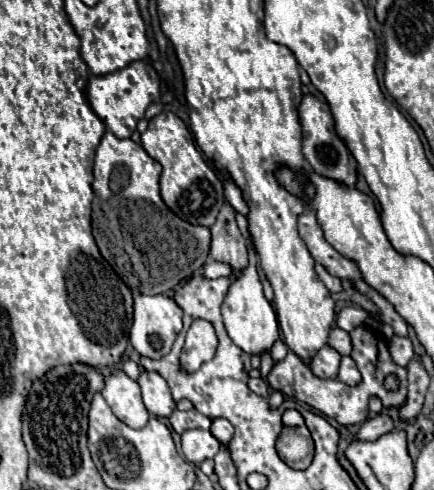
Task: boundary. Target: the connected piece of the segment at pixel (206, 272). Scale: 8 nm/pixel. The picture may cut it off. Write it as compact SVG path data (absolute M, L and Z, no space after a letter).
M207 260L207 264L203 266L203 276L207 276L207 280L217 280L223 276L231 276L231 268L227 264L215 262L215 260Z

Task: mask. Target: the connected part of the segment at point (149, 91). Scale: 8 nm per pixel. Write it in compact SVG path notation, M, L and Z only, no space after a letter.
M133 62L123 70L105 76L91 76L87 84L87 100L95 114L103 120L105 128L111 130L117 138L129 138L137 122L143 118L147 106L159 98L159 74L147 62Z

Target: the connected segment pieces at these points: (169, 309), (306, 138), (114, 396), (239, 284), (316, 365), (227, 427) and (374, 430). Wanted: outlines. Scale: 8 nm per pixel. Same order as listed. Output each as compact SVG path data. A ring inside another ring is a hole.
M137 296L135 298L135 314L133 314L133 326L129 332L129 342L133 348L151 360L159 360L171 352L171 346L181 332L181 308L175 304L175 300L167 296Z
M303 96L301 106L299 106L299 120L301 120L301 128L303 128L303 156L305 156L307 164L311 166L311 170L315 174L331 178L343 186L357 186L357 164L355 164L351 152L347 150L345 142L331 128L333 118L331 118L329 106L315 96Z
M113 370L107 376L101 394L107 400L113 414L127 426L143 428L147 424L149 412L141 400L139 384L131 380L123 370Z
M235 212L235 217L240 232L248 241L249 266L237 280L231 282L231 288L229 288L227 298L223 302L223 308L221 308L223 310L223 322L225 322L225 330L227 330L229 338L243 352L247 352L251 356L261 356L263 352L269 352L273 348L273 344L279 340L279 324L277 324L277 316L275 316L273 306L263 296L263 288L261 288L261 282L257 276L258 256L251 245L247 218L238 212Z
M323 346L309 362L305 362L309 366L309 370L319 376L319 378L335 378L339 372L339 352L335 352L331 346Z
M215 418L211 424L211 434L221 442L221 444L229 444L229 440L233 438L233 426L229 420L225 418Z
M377 416L377 418L371 418L371 420L363 422L359 432L355 434L355 440L373 442L373 440L377 440L379 436L383 436L391 430L393 430L393 420L389 416Z

